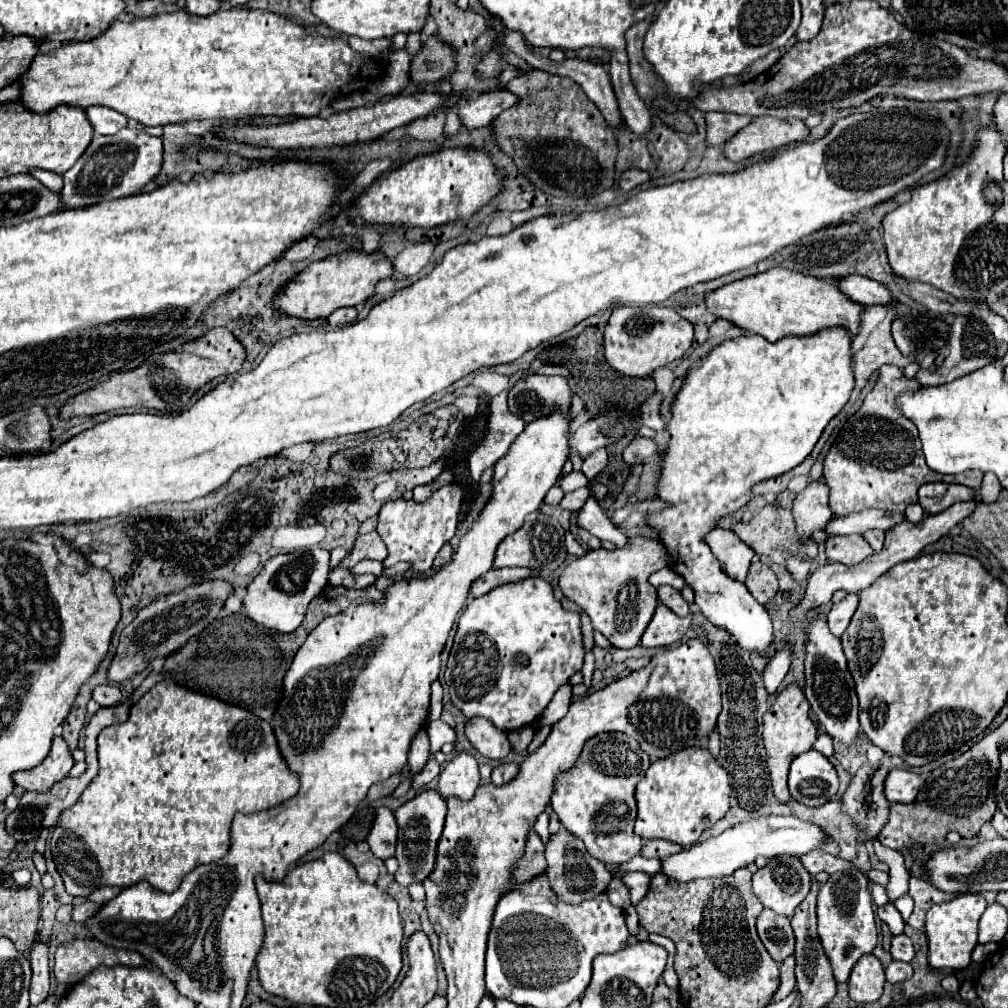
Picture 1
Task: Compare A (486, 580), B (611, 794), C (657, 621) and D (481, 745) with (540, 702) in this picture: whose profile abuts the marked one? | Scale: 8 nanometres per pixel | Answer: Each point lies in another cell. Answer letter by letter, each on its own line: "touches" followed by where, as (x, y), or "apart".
A: touches (503, 583)
B: apart
C: apart
D: touches (491, 722)

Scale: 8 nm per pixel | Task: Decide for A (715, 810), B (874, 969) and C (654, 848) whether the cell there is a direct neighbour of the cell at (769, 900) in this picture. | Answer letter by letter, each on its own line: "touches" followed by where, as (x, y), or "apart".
A: apart
B: apart
C: apart

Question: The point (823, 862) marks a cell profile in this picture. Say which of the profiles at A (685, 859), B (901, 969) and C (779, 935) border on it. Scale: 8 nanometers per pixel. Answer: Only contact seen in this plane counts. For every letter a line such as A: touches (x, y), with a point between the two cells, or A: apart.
A: touches (810, 850)
B: apart
C: apart

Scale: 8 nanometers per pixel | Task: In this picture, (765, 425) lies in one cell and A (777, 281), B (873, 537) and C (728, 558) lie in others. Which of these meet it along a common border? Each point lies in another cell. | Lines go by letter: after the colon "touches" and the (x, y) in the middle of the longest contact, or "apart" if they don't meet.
A: touches (804, 334)
B: apart
C: touches (717, 558)

